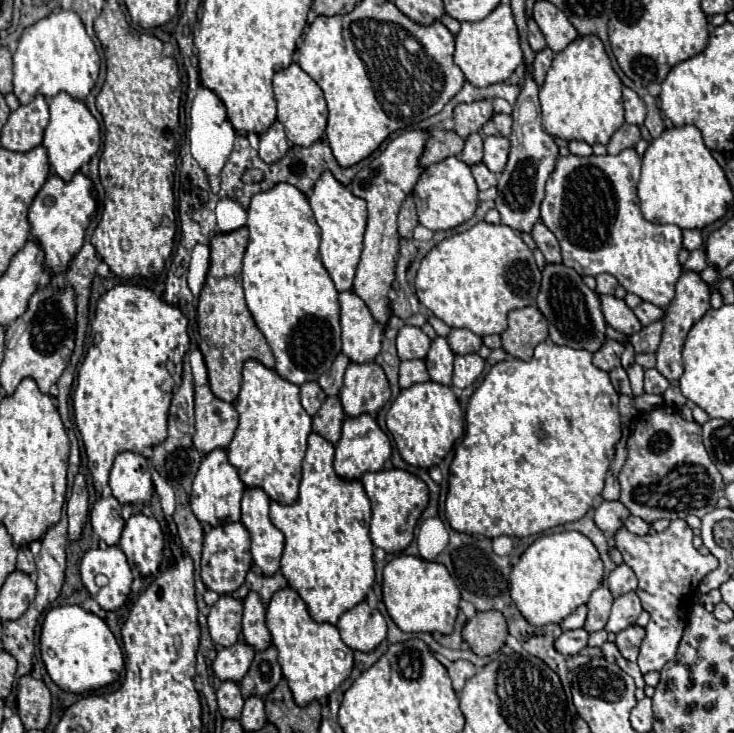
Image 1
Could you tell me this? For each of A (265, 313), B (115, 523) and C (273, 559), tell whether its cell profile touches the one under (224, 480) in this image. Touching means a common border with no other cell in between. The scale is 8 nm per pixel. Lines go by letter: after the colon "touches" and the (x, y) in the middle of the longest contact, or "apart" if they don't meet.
A: apart
B: apart
C: touches (240, 503)

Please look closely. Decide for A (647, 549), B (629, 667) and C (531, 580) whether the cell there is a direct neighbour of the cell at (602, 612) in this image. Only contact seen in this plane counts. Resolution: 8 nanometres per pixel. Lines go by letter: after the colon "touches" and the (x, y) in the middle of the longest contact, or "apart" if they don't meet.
A: apart
B: apart
C: touches (593, 591)

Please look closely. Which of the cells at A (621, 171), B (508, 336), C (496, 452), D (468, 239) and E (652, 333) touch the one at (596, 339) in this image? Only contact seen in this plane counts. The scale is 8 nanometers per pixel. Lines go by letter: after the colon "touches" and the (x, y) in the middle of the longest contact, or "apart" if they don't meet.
A: touches (573, 269)
B: touches (545, 319)
C: touches (570, 346)
D: touches (539, 287)
E: apart

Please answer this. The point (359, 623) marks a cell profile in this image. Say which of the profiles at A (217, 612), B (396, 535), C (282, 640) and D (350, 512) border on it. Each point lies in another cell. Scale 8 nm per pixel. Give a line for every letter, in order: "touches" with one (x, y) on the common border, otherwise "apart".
A: apart
B: apart
C: touches (342, 639)
D: touches (349, 609)

